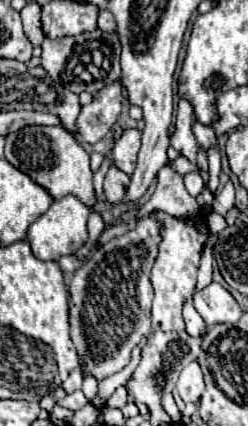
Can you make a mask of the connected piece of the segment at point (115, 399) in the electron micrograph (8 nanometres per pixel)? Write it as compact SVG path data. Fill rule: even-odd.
M120 386L120 388L110 396L108 406L112 406L112 408L124 408L126 400L128 400L128 392L126 392L126 388L124 388L124 386Z

